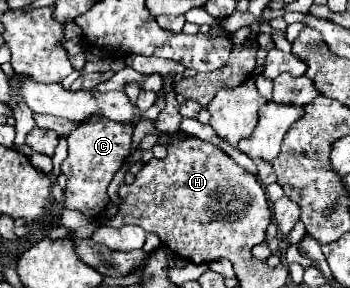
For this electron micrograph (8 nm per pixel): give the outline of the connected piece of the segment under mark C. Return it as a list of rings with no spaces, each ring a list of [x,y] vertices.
[[[87,121],[87,125],[79,125],[75,133],[71,133],[69,141],[69,157],[63,161],[61,171],[67,177],[65,185],[65,209],[81,211],[85,217],[99,217],[109,203],[107,185],[113,175],[121,169],[123,161],[131,155],[131,125],[111,125],[111,121]]]

